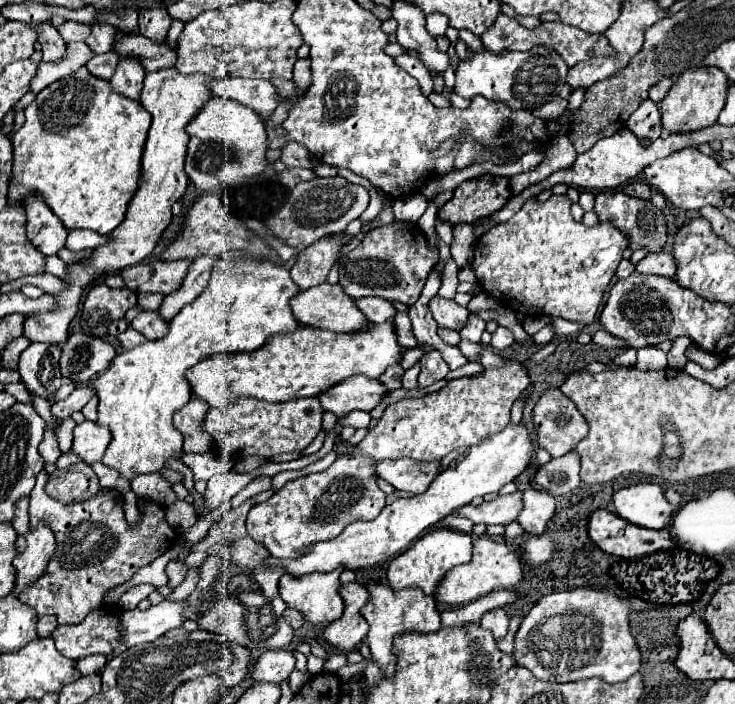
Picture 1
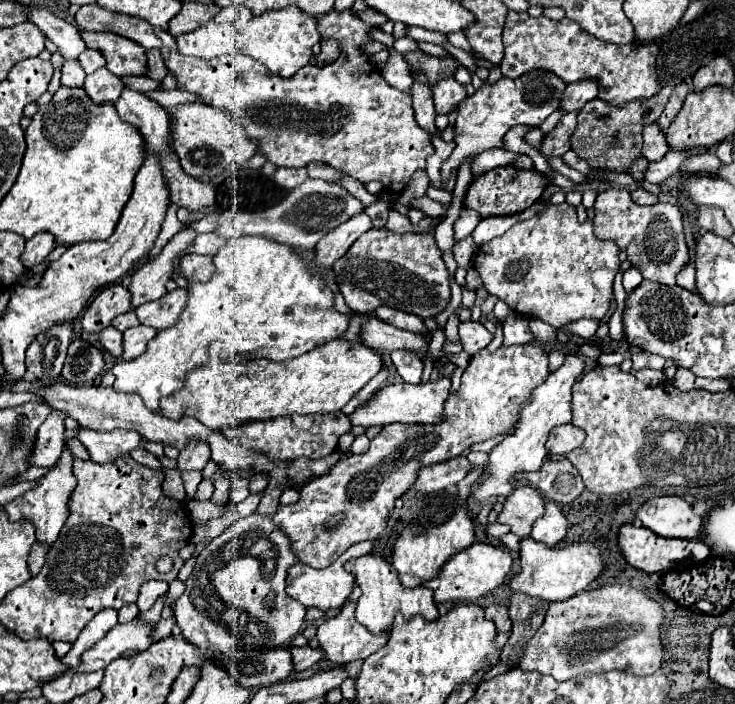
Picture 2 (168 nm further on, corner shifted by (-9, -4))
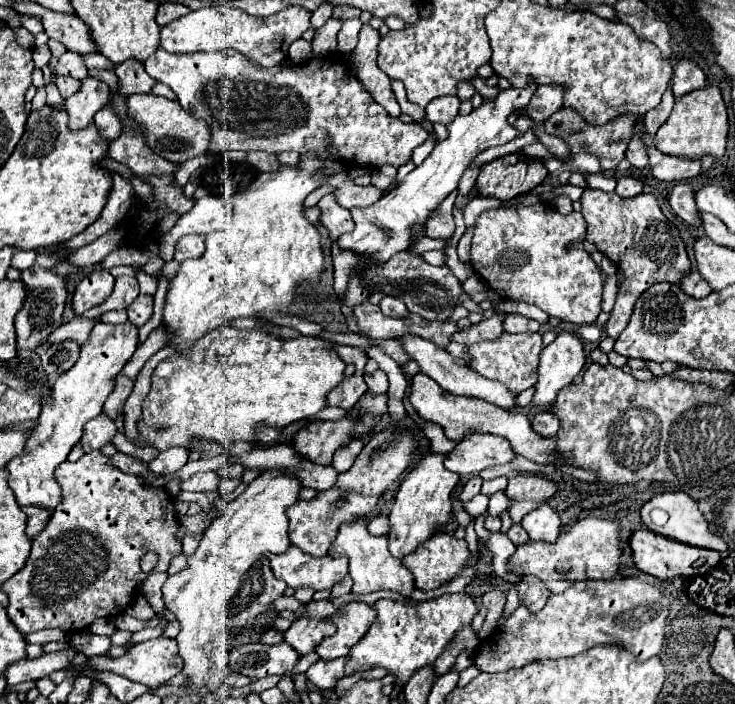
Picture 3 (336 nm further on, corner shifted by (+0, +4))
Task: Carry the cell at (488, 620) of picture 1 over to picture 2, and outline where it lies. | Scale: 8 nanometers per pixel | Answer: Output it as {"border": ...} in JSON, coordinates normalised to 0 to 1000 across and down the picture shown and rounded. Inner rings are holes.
{"border":[[[664,861],[661,864],[661,878],[669,881],[675,886],[675,895],[678,898],[691,898],[697,892],[697,884],[694,884],[694,875],[691,875],[691,864],[688,861]]]}

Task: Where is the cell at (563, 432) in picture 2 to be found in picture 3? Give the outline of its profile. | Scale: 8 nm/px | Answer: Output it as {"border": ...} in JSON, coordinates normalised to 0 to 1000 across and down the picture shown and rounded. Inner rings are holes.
{"border":[[[750,585],[728,588],[725,611],[739,622],[755,622],[758,614],[761,614],[761,594],[755,588],[750,588]]]}

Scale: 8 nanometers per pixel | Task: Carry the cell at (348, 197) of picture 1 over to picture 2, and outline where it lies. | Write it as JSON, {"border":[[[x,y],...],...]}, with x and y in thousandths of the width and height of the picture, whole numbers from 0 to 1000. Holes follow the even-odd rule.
{"border":[[[419,253],[414,261],[403,264],[392,273],[392,278],[370,295],[354,301],[327,301],[327,298],[305,298],[291,332],[310,341],[329,338],[329,335],[359,335],[365,341],[376,341],[384,347],[395,347],[405,355],[424,355],[433,341],[460,318],[471,315],[482,304],[490,304],[495,293],[484,284],[473,270],[460,261],[449,261],[441,256]],[[343,332],[343,334],[328,334]]]}

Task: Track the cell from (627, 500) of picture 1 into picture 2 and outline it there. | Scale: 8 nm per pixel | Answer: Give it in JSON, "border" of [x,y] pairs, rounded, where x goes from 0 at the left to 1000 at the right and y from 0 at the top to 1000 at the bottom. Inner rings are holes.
{"border":[[[898,705],[882,710],[871,724],[868,736],[873,747],[901,764],[952,767],[955,736],[941,727],[941,719],[925,705]]]}

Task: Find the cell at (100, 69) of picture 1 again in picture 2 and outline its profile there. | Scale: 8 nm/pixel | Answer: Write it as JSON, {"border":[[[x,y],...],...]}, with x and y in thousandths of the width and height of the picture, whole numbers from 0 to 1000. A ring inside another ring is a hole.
{"border":[[[136,97],[117,111],[114,128],[131,148],[158,148],[169,128],[169,119],[158,105],[144,97]]]}

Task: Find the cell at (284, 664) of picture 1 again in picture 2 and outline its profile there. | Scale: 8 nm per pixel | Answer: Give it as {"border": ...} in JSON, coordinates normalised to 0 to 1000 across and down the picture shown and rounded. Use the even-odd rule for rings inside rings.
{"border":[[[419,915],[416,918],[397,918],[395,920],[397,926],[397,943],[400,943],[400,952],[416,952],[416,949],[424,949],[430,940],[435,940],[441,935],[441,923],[433,920],[422,920]]]}

